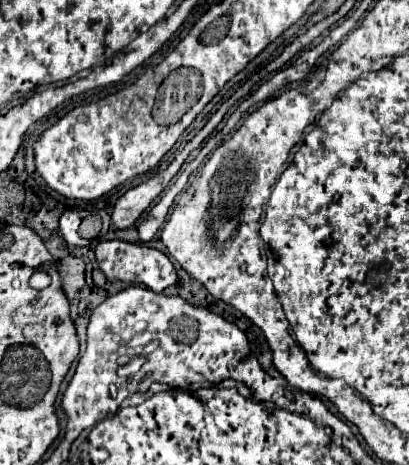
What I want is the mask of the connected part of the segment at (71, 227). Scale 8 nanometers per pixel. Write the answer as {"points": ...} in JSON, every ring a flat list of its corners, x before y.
{"points":[[68,209,68,211,62,213,62,217,60,217,60,233,62,233,64,241,68,245,72,245,72,247,88,245,88,241,78,235,78,225,80,225,80,209]]}

